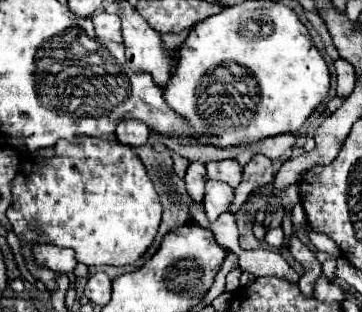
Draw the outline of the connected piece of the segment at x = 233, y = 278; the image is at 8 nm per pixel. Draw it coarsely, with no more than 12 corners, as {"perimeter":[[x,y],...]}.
{"perimeter":[[242,270],[228,272],[226,292],[234,293],[240,288]]}

